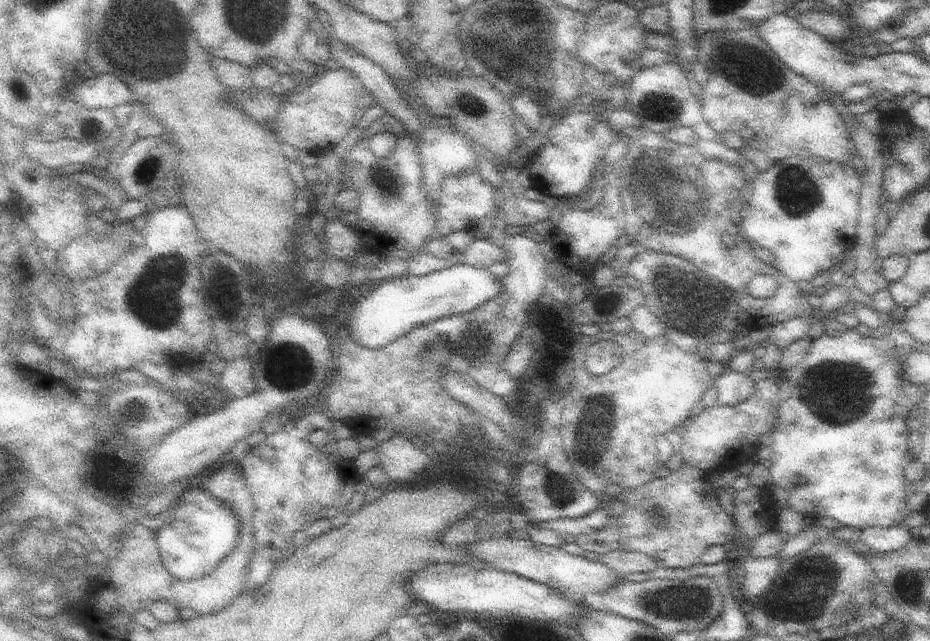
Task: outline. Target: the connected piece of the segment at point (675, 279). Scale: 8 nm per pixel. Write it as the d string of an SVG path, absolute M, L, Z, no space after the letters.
M637 245L635 256L628 263L615 258L609 267L617 269L625 266L629 280L640 282L646 294L648 308L664 325L665 335L680 350L696 352L711 350L712 344L728 342L734 338L740 326L738 314L740 308L736 304L736 292L727 288L726 284L706 276L702 270L694 268L688 260L672 253L654 252L652 249Z

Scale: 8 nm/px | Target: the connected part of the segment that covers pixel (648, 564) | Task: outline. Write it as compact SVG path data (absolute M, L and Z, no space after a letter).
M617 547L602 555L601 562L622 578L627 578L628 574L654 572L660 567L658 560L650 558L643 552L621 550Z

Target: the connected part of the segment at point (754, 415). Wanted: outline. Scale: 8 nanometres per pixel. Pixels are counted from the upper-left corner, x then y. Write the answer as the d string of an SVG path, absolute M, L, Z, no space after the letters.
M782 369L772 371L767 378L755 384L754 394L743 403L730 406L718 405L702 408L700 414L691 415L681 435L681 444L677 448L683 458L683 464L690 464L704 474L721 473L756 457L760 453L761 437L770 434L780 418L780 382L783 381Z

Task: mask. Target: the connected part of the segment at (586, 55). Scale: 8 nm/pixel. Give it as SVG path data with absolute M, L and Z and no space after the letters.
M600 1L600 6L588 17L588 24L584 34L580 37L578 56L583 62L583 66L594 66L602 71L608 80L619 81L626 87L632 81L636 71L641 67L642 51L646 49L644 40L646 40L648 29L642 26L640 22L640 12L634 10L632 6L618 1Z

